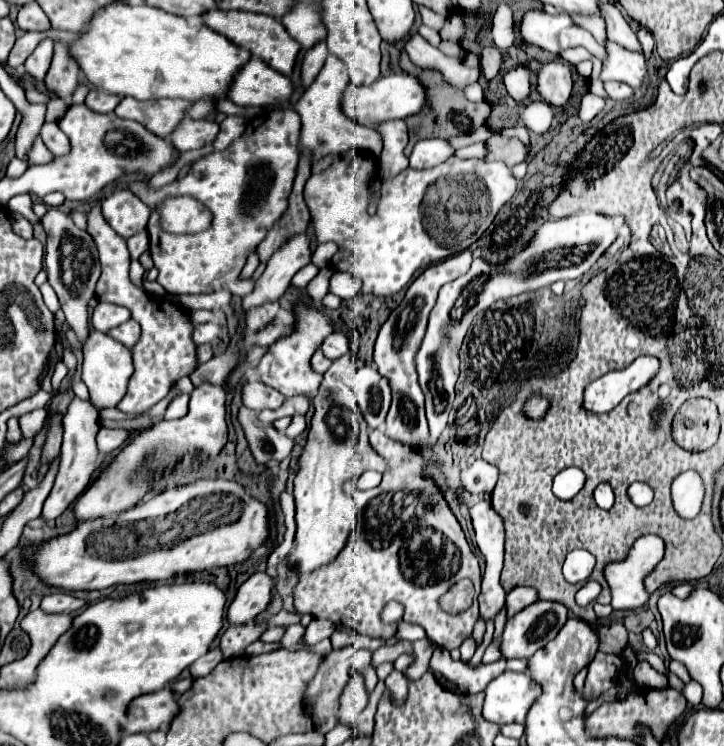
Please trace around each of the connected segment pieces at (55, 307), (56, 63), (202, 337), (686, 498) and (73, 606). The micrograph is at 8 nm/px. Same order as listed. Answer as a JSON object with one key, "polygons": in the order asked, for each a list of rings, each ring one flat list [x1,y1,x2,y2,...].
{"polygons":[[[46,282,46,284,42,284,39,288,46,306,53,314,55,314,61,308,60,304,58,304,56,292,50,288,50,284,48,284,48,282]],[[64,42,54,44,54,58,50,64,50,70,44,78,44,84,48,90,58,94,60,98,68,98,76,86,78,86,78,62,70,56,70,46]],[[208,322,208,324,200,324,200,326,194,328,192,340,194,340,196,346,202,346,202,344,212,342,218,334,220,334,220,326,216,322]],[[684,472,676,478,678,480,672,482,672,502,676,506,676,512,682,518,694,518,702,508,704,482,696,476,696,472]],[[64,592,48,594,48,596,42,598,42,604,40,604,40,608,44,612,48,612,48,614,60,614,60,612,72,614,72,612,84,608,84,606,86,606,84,600,78,600,78,598,70,596,70,594,64,594]]]}

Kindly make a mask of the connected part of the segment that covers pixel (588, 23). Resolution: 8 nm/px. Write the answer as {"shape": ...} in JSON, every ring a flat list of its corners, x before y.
{"shape":[[574,16,572,18,576,24,580,24,582,28,586,28,588,32,592,32,592,36,596,38,596,42,600,46,606,46,606,24,602,18,580,18,580,16]]}

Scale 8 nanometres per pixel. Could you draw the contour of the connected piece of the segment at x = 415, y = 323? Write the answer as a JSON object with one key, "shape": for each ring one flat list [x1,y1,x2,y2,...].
{"shape":[[464,250,448,260,442,260,438,264,428,266,406,290,404,300,398,308,394,308,388,316,388,320,382,324,380,334,374,344,374,364,382,376,390,380,392,390,392,406,386,416,386,434,394,440,400,440,410,446,424,448,428,446,428,424,424,416,424,394,418,386,418,374,414,368,414,356,422,344,428,316,436,304,438,292,446,282,456,280,458,276,464,276,470,270,472,264,472,252]]}

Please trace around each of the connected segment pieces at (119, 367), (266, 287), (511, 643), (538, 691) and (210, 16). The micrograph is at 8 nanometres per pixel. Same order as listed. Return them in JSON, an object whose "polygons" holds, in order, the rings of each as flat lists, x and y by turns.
{"polygons":[[[92,330,82,352,84,352,82,380,90,390,92,404,98,408,114,408,126,394,126,384,134,372,134,364,132,364,134,360,130,356,130,348,126,348,124,344,118,344,118,340,110,338,104,332]],[[306,232,290,238,274,256,268,260,268,270,256,280,256,288,252,294,242,298,244,310,264,304,268,300,278,300,286,288,290,286,292,276,306,264,310,264,310,236]],[[536,600,506,622,502,636,504,658,530,658,538,648,558,636,568,620,568,608,562,602]],[[504,672,496,680,492,680,484,692,486,692,486,700,484,700,482,716,500,726,512,724,512,722,524,724,530,704,534,704,534,700,538,700,538,696,542,696,542,688,538,688,538,684,534,684,534,678,528,674,518,674,518,672]],[[210,10,204,14,204,22,206,26,210,26,212,30,216,30,218,34,224,34,228,40,232,40,234,44,238,44,240,48,250,50,254,56,262,58,270,68,278,70,280,74,290,76,296,64,296,56,300,52,298,42,294,42,294,38,286,32,286,28,282,26,280,20,266,16,266,14,252,14,252,12,240,12,240,10]]]}

